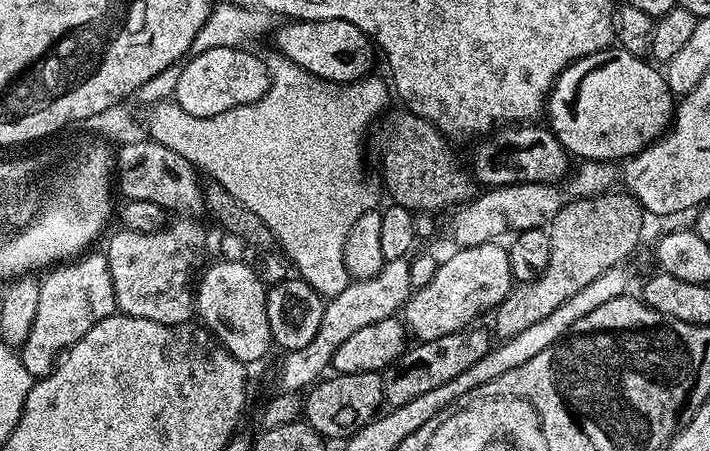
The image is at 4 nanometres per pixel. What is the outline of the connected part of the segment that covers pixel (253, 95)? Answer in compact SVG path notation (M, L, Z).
M211 48L195 53L176 76L174 101L191 116L213 116L242 104L252 104L268 92L268 66L246 48Z

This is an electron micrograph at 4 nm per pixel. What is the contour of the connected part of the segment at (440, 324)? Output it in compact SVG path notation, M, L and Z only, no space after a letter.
M487 242L469 248L456 248L453 253L453 256L437 263L436 273L419 285L403 304L405 329L411 335L413 332L417 341L433 340L442 334L461 331L475 321L472 319L479 312L495 309L514 287L508 250L503 243Z

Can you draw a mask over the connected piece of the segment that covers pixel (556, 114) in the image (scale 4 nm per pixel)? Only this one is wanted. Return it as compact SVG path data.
M619 46L579 56L565 65L556 75L546 101L547 127L551 128L564 151L573 157L581 156L579 159L584 162L618 162L635 155L661 135L674 115L674 93L668 89L665 73L655 67L659 68L644 56L635 56Z

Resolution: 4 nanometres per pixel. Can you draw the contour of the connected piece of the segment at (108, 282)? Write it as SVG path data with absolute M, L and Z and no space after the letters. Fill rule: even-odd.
M89 251L71 262L52 266L39 281L38 310L34 313L29 336L19 345L18 355L22 366L34 378L47 376L56 357L69 348L90 326L105 320L117 311L114 288L105 255Z

